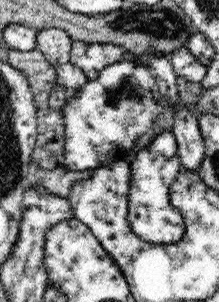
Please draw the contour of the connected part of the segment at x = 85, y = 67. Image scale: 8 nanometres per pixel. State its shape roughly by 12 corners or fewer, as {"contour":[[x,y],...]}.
{"contour":[[72,40],[69,62],[93,81],[126,50]]}

